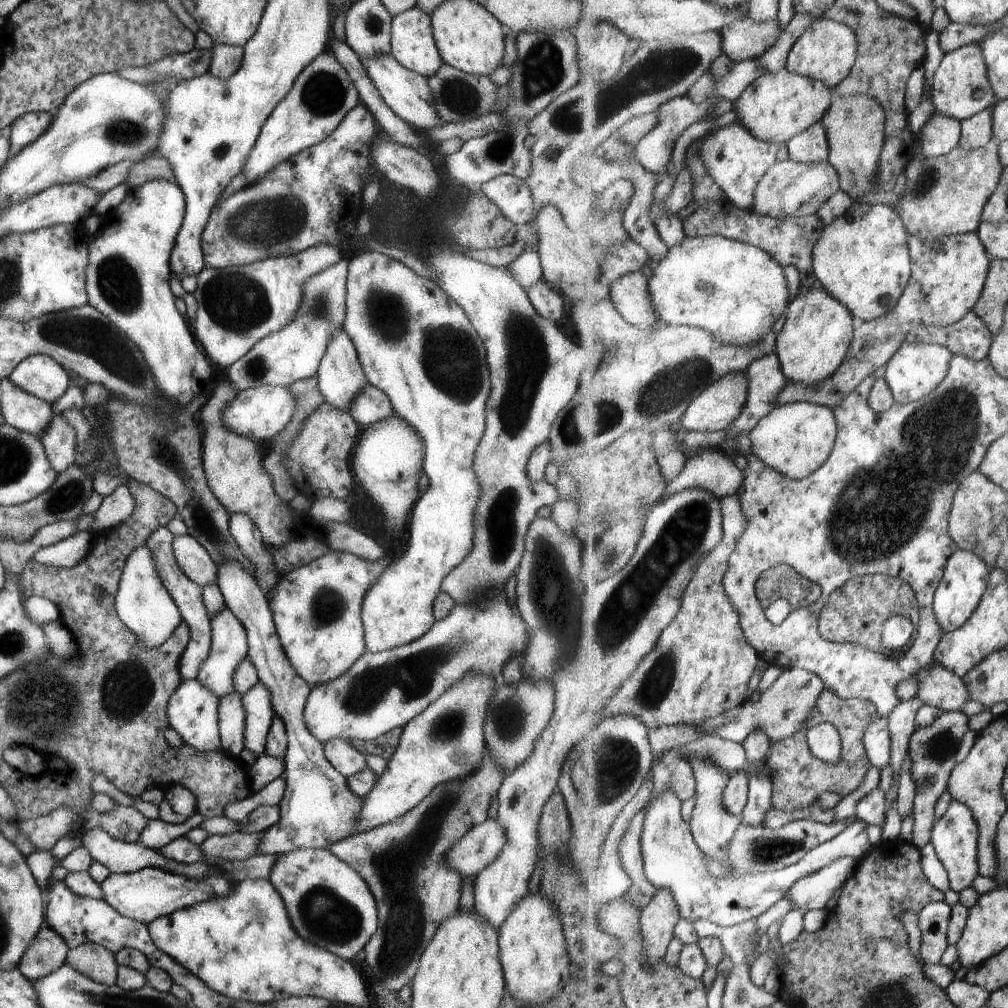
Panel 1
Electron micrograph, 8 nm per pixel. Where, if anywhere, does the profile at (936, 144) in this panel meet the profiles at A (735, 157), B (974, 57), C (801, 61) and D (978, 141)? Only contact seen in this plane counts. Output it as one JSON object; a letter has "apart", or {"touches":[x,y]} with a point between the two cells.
{"A":"apart","B":{"touches":[951,116]},"C":"apart","D":{"touches":[961,134]}}

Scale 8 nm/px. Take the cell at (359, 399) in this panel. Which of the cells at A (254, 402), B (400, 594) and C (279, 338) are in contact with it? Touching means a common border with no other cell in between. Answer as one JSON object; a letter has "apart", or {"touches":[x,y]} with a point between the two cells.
{"A":"apart","B":{"touches":[384,393]},"C":"apart"}

